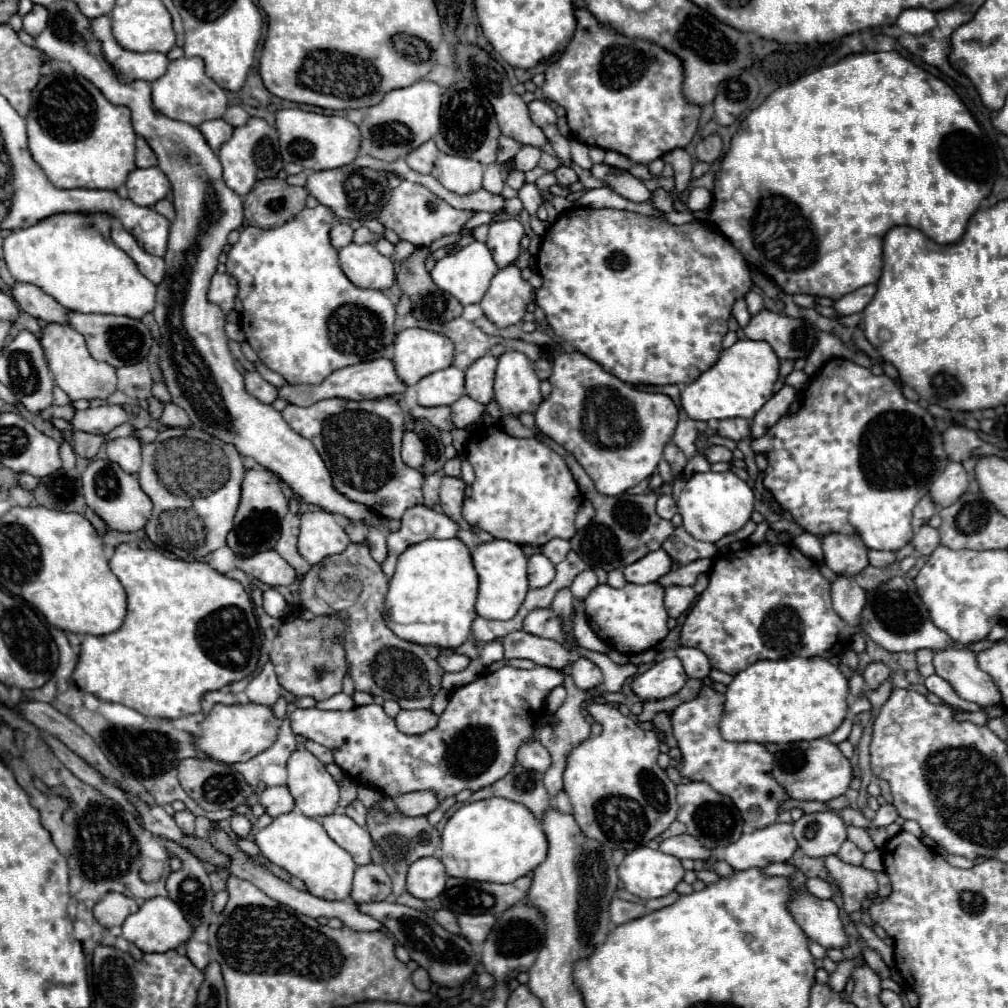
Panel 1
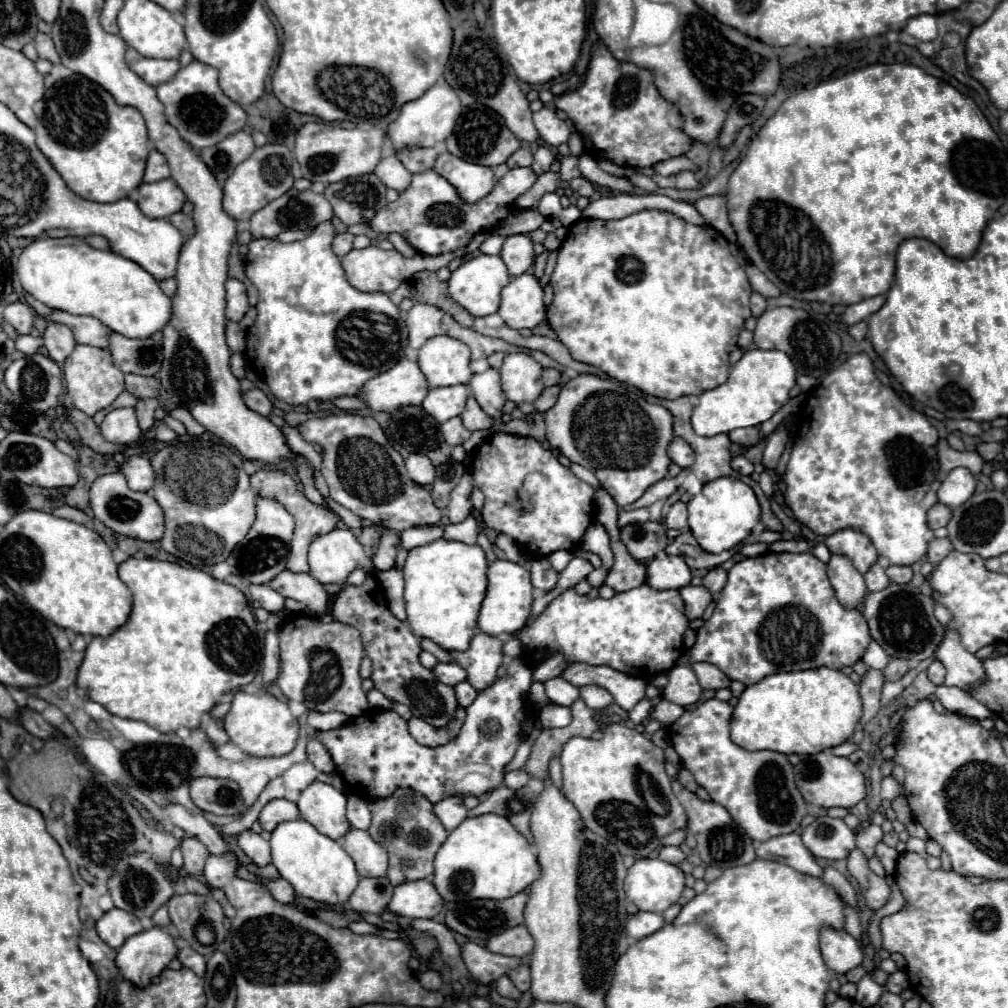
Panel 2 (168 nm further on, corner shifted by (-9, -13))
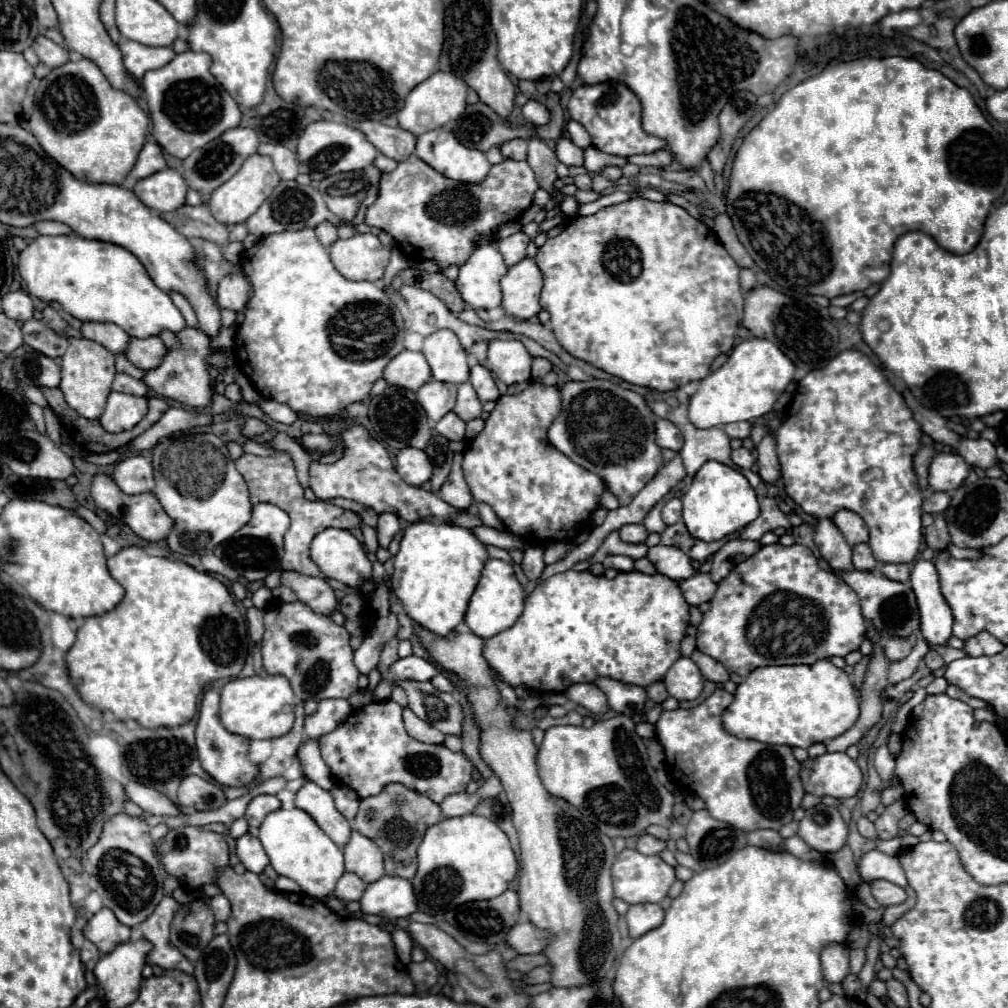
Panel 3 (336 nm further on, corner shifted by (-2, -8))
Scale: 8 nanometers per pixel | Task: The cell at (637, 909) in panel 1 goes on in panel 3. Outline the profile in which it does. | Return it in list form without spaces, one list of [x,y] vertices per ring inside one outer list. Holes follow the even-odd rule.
[[[645,903],[645,905],[631,905],[625,919],[629,927],[629,935],[633,939],[645,935],[647,931],[655,929],[663,921],[663,909],[657,903]]]

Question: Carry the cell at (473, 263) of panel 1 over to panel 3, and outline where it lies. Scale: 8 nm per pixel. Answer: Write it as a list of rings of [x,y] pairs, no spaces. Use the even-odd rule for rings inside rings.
[[[495,243],[479,245],[471,257],[459,267],[455,281],[463,301],[473,309],[493,309],[501,305],[499,279],[507,273],[507,265]]]

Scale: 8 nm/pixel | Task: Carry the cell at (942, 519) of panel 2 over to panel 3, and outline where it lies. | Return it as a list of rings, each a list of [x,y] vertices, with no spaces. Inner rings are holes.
[[[931,493],[923,501],[923,511],[931,513],[931,515],[939,515],[949,507],[949,501],[951,501],[951,497],[947,493]]]

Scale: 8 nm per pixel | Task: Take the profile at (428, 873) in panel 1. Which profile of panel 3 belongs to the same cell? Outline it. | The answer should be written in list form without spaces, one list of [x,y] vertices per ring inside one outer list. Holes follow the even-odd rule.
[[[381,877],[379,881],[371,883],[369,889],[365,889],[365,897],[361,899],[361,909],[363,913],[371,913],[371,915],[381,915],[383,919],[401,919],[401,917],[409,917],[411,913],[417,911],[417,897],[413,891],[411,881],[401,879],[401,877]]]

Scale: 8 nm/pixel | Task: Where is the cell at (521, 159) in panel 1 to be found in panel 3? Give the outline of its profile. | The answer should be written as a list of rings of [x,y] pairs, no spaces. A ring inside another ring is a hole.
[[[529,139],[529,153],[527,153],[527,163],[531,165],[531,169],[537,175],[537,183],[551,191],[553,181],[557,179],[555,175],[555,165],[557,165],[557,157],[555,151],[541,139]]]

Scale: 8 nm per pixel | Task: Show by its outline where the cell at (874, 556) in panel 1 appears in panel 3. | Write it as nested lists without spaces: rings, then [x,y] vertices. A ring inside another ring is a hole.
[[[883,563],[879,569],[881,569],[881,573],[885,577],[889,577],[893,581],[905,581],[907,583],[909,575],[911,575],[911,567],[905,565],[905,563],[901,563],[901,565],[897,565],[897,563]]]

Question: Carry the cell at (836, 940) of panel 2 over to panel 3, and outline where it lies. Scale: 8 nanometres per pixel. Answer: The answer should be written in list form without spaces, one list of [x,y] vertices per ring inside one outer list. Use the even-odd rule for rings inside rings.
[[[829,943],[821,953],[823,977],[829,983],[841,983],[849,973],[849,947],[845,943]]]

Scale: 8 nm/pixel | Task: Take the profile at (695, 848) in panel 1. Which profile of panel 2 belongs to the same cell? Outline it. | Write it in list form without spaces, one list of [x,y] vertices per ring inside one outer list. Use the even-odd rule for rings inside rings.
[[[662,846],[658,850],[658,858],[668,862],[668,864],[680,864],[686,856],[684,856],[684,852],[678,846]]]

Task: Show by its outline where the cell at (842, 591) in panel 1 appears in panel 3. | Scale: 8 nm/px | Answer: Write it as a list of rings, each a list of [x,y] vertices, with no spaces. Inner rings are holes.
[[[819,519],[815,527],[815,545],[819,547],[821,557],[829,563],[833,571],[853,571],[853,549],[847,545],[831,519]]]

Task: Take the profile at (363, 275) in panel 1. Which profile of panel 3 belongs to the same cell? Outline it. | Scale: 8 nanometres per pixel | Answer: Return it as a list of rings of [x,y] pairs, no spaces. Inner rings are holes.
[[[357,233],[351,239],[337,239],[329,247],[335,269],[351,281],[377,281],[389,265],[391,251],[373,233]]]

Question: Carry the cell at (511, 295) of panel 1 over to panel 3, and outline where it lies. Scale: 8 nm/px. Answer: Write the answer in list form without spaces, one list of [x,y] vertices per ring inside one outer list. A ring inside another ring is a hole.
[[[525,257],[513,265],[507,275],[501,279],[503,303],[507,315],[515,319],[531,319],[541,311],[539,293],[543,287],[543,277],[533,259]]]

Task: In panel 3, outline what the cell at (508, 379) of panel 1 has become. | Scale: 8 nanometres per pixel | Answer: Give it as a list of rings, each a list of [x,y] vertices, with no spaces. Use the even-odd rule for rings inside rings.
[[[517,339],[511,341],[491,341],[489,343],[489,369],[505,385],[525,383],[531,379],[533,357],[527,353],[525,345]]]

